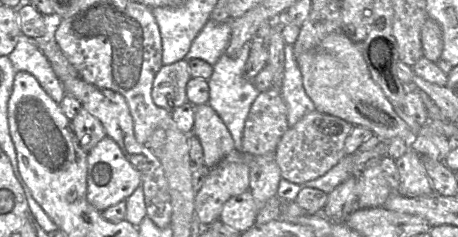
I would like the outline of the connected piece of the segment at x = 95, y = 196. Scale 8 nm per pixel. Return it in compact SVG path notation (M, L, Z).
M110 137L103 138L87 156L87 200L99 212L126 200L141 185L141 175L127 160L120 146Z

